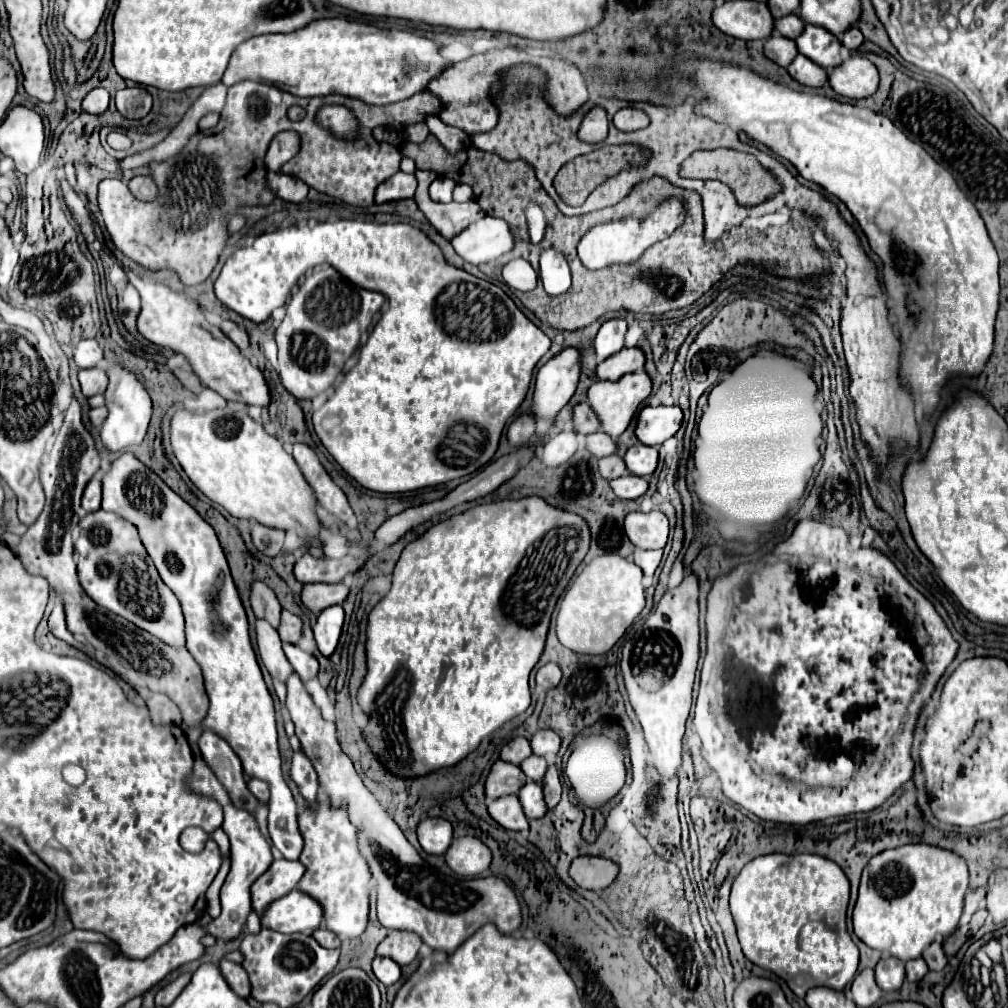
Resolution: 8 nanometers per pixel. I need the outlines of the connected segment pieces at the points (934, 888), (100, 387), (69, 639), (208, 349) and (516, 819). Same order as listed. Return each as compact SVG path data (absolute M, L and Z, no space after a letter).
M923 843L903 845L875 855L863 869L859 899L853 909L855 935L871 949L889 953L903 963L921 957L923 949L927 949L935 941L937 933L947 933L949 937L957 929L963 911L963 897L967 891L967 877L967 865L959 855Z
M99 367L83 369L83 371L79 371L79 383L81 383L83 395L85 397L93 397L93 395L99 395L99 393L105 393L105 389L107 389L107 375Z
M55 605L53 607L53 613L51 613L51 617L49 617L49 629L51 629L51 633L57 637L57 639L63 639L65 643L69 643L69 645L73 645L73 647L79 647L81 643L77 643L75 641L75 637L67 631L67 627L65 627L65 615L63 615L63 605Z
M129 259L121 261L131 285L141 295L141 315L137 319L137 329L145 339L185 355L201 383L217 391L223 399L241 401L247 405L269 405L269 389L261 371L249 363L249 359L233 345L233 341L223 335L219 327L213 325L211 335L211 323L205 319L205 311L195 299L155 281L147 269L143 269L143 265L135 265Z
M507 795L499 797L489 803L489 815L509 831L529 831L529 821L521 809L521 803L517 795Z

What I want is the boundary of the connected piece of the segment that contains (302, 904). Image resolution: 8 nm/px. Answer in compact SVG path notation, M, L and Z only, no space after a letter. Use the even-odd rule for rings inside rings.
M295 889L289 895L273 901L263 919L263 927L281 933L307 933L323 927L323 907L307 893Z

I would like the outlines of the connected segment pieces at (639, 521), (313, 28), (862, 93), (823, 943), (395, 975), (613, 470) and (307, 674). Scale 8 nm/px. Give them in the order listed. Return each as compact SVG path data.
M661 511L629 513L625 517L625 533L639 549L661 549L667 543L669 521Z
M317 19L311 25L287 33L287 35L259 35L241 43L231 55L229 67L221 79L223 85L231 87L243 79L271 83L297 97L325 97L325 95L343 95L359 99L367 105L391 105L405 99L411 99L417 93L423 93L443 69L453 65L453 61L443 59L439 45L433 39L423 35L401 31L401 29L379 29L377 25L367 25L347 19Z
M851 55L841 65L829 69L827 77L833 91L849 99L869 97L879 85L877 67L861 55Z
M816 854L755 857L737 875L729 903L745 957L785 979L797 997L819 985L843 991L855 979L859 949L845 927L849 881L837 863Z
M375 957L373 973L385 987L389 987L401 979L401 967L387 957Z
M609 455L609 457L599 459L597 467L599 467L601 477L605 477L605 479L617 479L617 477L621 477L621 475L627 473L625 465L623 465L623 459L617 457L617 455Z
M283 643L283 651L303 683L307 683L311 677L319 673L319 663L311 653L305 653L301 647L291 645L291 643Z

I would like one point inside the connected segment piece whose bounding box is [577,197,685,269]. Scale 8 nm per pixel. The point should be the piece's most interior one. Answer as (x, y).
(619, 242)

